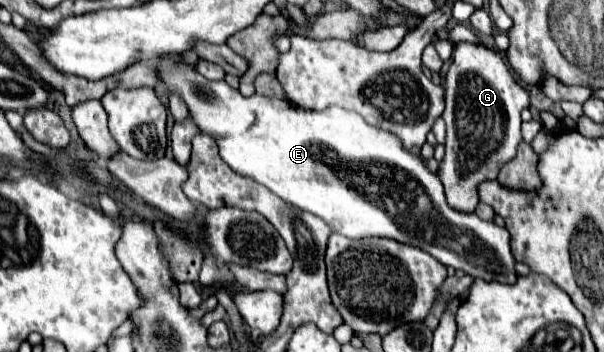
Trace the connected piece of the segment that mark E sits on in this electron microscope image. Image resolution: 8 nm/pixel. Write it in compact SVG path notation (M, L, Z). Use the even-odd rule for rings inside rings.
M164 54L164 56L156 56L154 60L150 60L150 66L156 70L156 76L160 80L160 84L164 86L164 94L166 96L172 96L172 94L178 94L184 104L188 106L188 112L190 112L190 118L194 120L194 124L200 128L200 132L212 136L218 144L218 150L220 150L220 156L222 160L240 176L248 176L252 180L256 180L258 184L266 186L268 190L272 190L276 196L280 196L284 202L288 204L294 204L296 208L300 210L306 210L318 218L322 218L332 232L336 234L342 234L342 236L348 236L348 238L366 238L366 236L386 236L386 238L394 238L398 242L404 242L404 244L414 244L418 248L422 248L424 252L430 252L436 260L440 260L444 266L452 266L456 270L464 270L466 274L470 274L472 278L484 278L484 280L498 280L498 282L504 282L504 284L512 284L514 278L516 278L516 270L514 270L514 256L510 252L510 244L508 244L508 230L506 228L500 228L496 226L494 222L484 222L480 220L476 214L462 214L462 212L454 212L446 200L444 200L444 192L442 192L442 184L438 180L436 174L432 174L424 164L422 160L418 160L416 156L410 156L402 144L398 144L398 140L394 140L394 136L390 136L390 132L382 132L380 128L374 128L370 124L366 124L362 120L362 116L358 116L356 112L350 112L350 110L342 110L338 106L330 106L322 112L314 112L314 110L304 110L300 106L292 106L284 100L278 100L278 98L268 98L268 96L260 96L260 94L254 94L254 96L248 96L244 98L240 94L240 90L232 88L226 80L208 80L204 78L194 66L190 66L182 54ZM482 254L488 254L488 258L478 264L478 258L482 258Z

